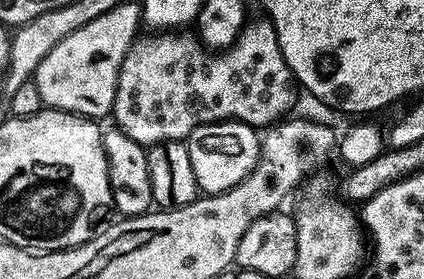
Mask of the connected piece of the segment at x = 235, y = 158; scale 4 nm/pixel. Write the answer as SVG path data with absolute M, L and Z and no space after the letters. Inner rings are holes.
M223 120L195 128L186 143L190 166L194 166L194 178L198 182L200 192L215 194L238 186L238 182L245 180L258 162L260 141L257 129L237 120Z

